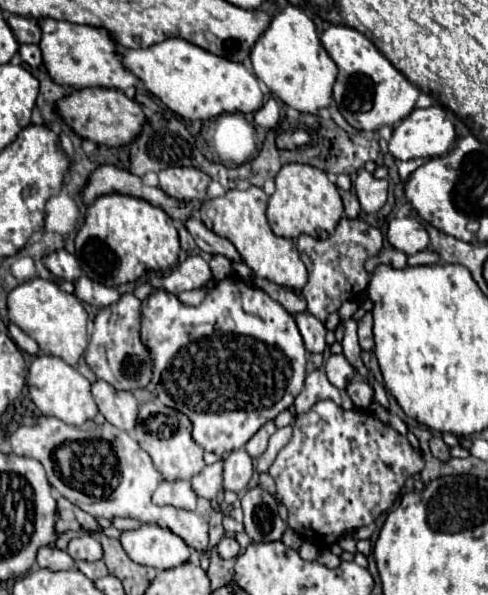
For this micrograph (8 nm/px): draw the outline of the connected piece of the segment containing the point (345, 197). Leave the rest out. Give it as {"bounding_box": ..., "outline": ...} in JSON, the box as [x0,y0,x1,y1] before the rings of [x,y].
{"bounding_box":[342,191,360,219],"outline":[[[344,191],[342,193],[342,201],[344,201],[344,213],[350,217],[350,219],[356,219],[360,215],[360,203],[358,203],[358,197],[350,191]]]}

